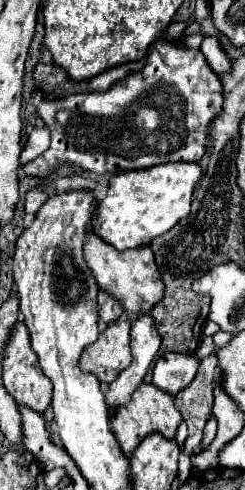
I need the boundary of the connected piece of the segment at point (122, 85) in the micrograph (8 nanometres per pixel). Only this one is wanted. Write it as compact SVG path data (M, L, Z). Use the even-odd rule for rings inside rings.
M153 41L149 45L147 63L139 71L127 73L103 93L79 93L63 99L43 99L37 103L37 113L51 131L51 147L25 165L29 175L45 177L61 163L71 161L91 173L123 173L147 169L169 161L201 161L207 153L209 123L223 109L223 87L217 73L207 65L199 49L189 49L173 41Z

